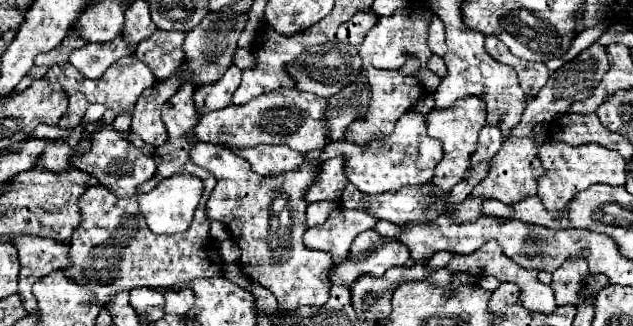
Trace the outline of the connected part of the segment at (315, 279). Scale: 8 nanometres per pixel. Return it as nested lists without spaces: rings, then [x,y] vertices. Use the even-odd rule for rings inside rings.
[[[199,142],[191,150],[191,160],[217,178],[217,186],[207,200],[207,216],[223,222],[229,228],[231,238],[239,244],[239,268],[243,274],[271,290],[279,306],[287,310],[299,306],[323,306],[331,288],[331,284],[327,284],[327,268],[333,264],[333,258],[307,250],[303,244],[303,234],[309,228],[305,222],[307,204],[303,192],[319,174],[321,166],[315,164],[319,152],[321,150],[305,154],[311,164],[307,164],[303,172],[285,172],[271,180],[259,180],[241,156],[235,156],[235,152],[223,146]]]

